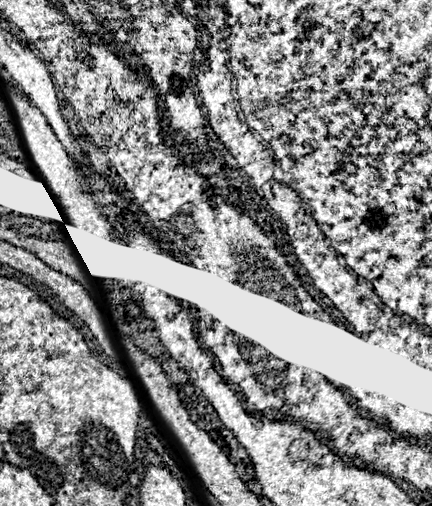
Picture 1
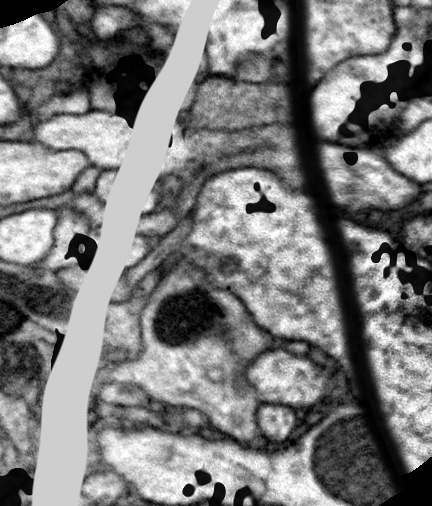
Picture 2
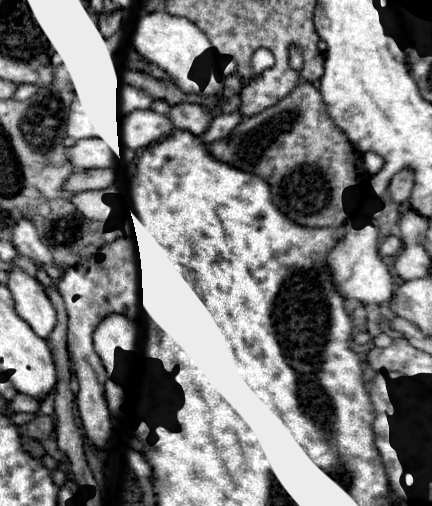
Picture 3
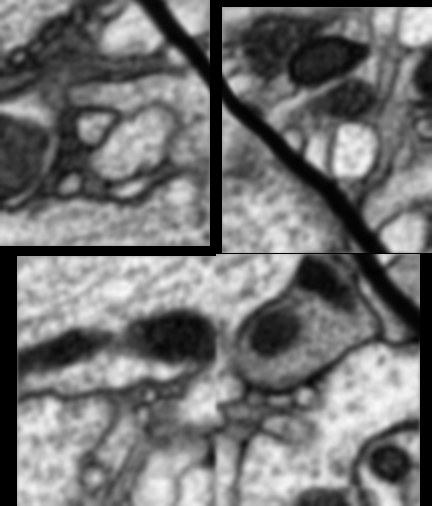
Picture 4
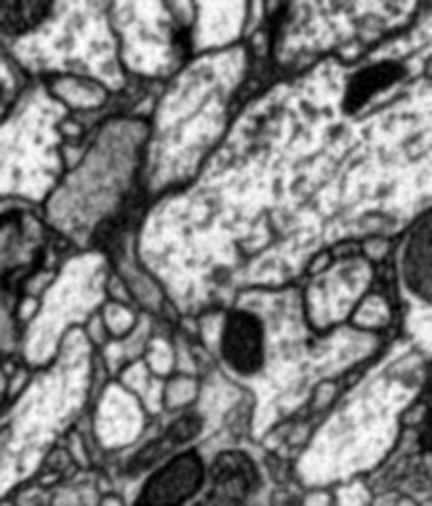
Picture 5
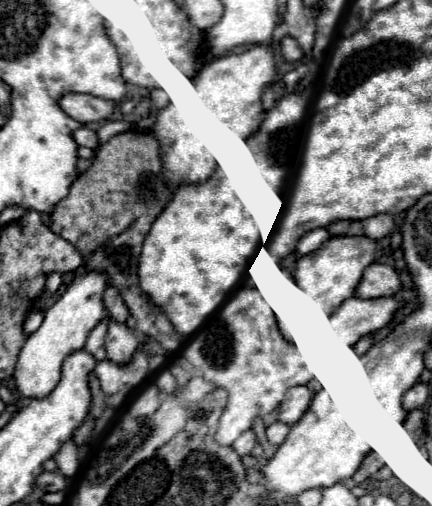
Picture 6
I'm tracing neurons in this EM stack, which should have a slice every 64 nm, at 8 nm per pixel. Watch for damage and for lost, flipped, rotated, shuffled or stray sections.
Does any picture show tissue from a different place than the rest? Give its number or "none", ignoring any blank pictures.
1

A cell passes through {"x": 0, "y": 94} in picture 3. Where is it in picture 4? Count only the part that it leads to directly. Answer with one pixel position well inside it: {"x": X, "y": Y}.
{"x": 387, "y": 69}

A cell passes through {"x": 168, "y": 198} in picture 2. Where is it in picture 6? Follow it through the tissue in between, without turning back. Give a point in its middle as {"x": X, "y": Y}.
{"x": 114, "y": 304}

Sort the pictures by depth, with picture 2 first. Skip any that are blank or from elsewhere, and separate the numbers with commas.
2, 5, 6, 4, 3

